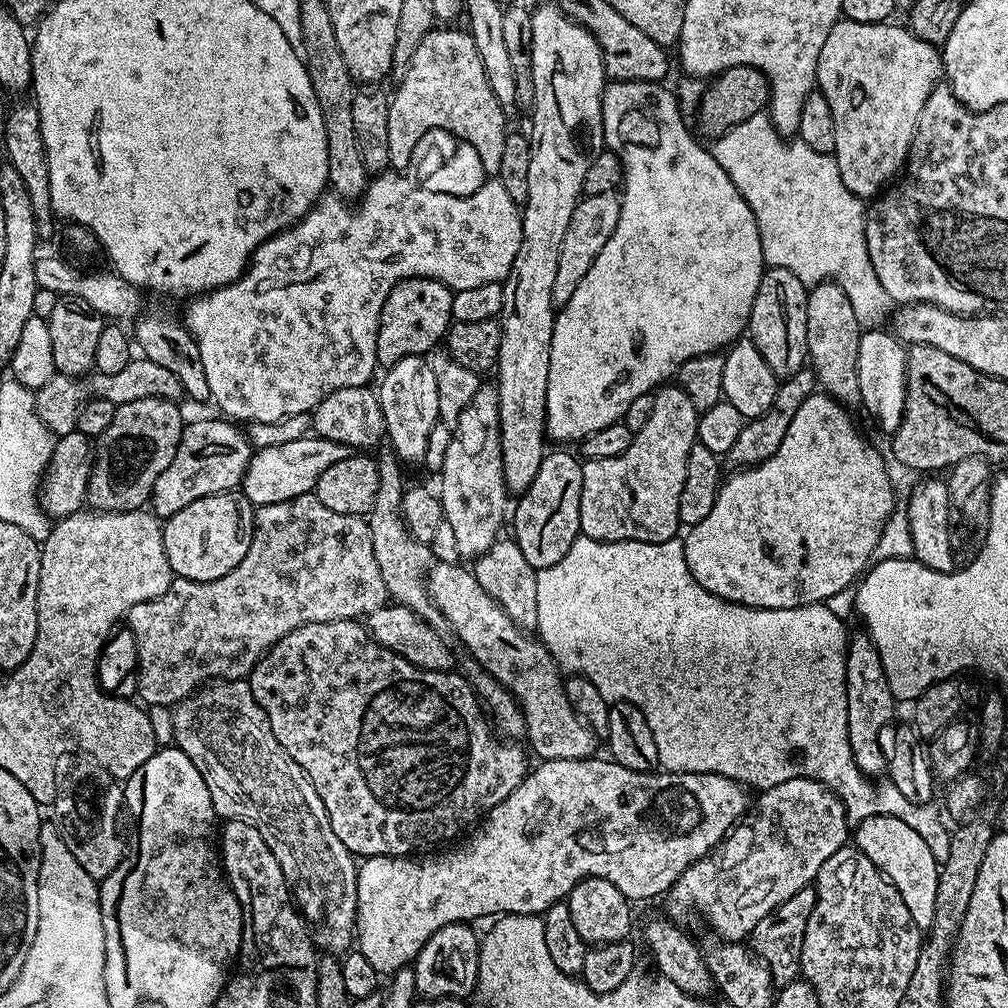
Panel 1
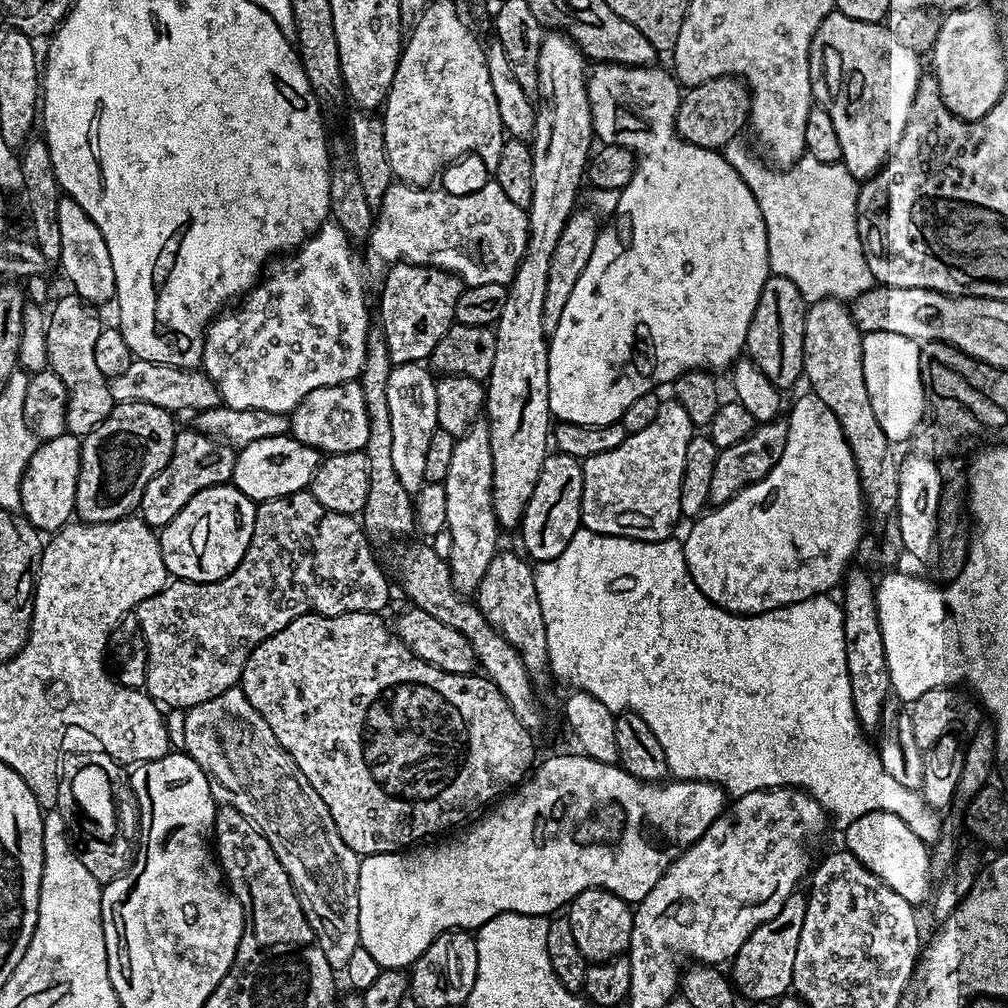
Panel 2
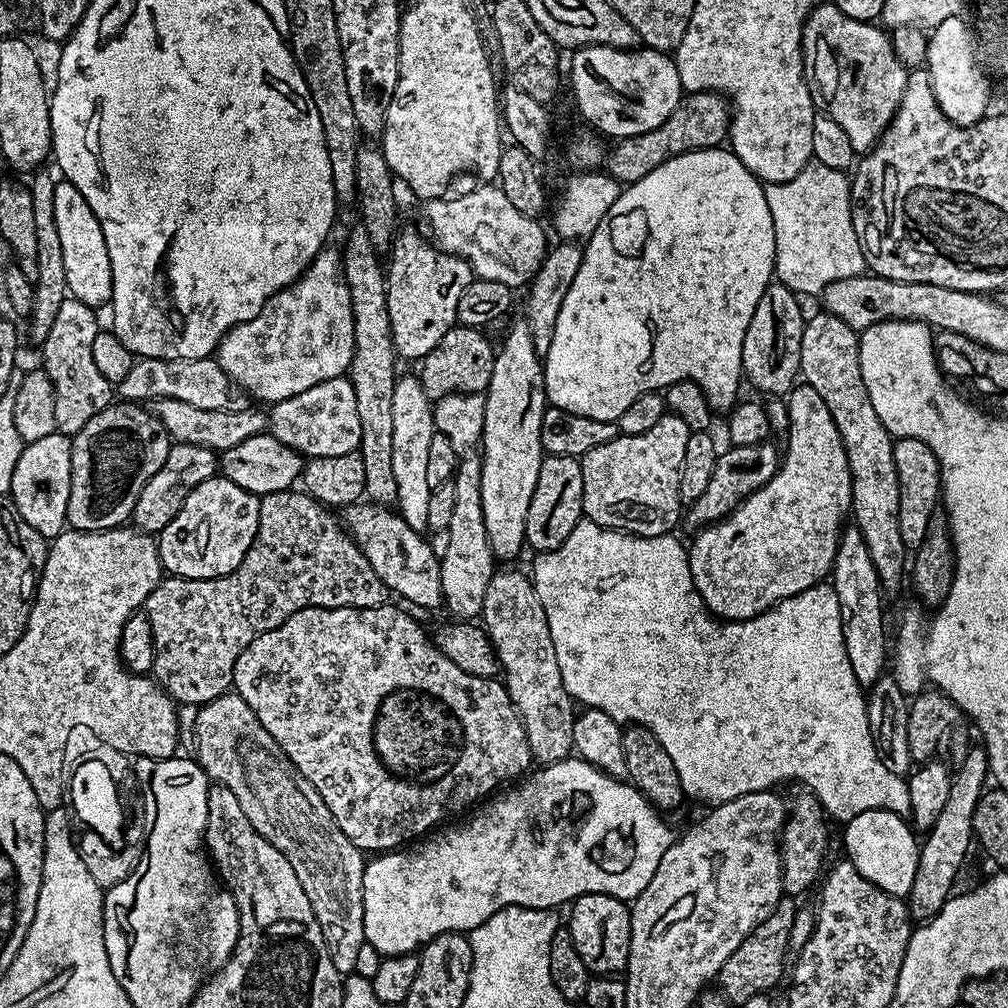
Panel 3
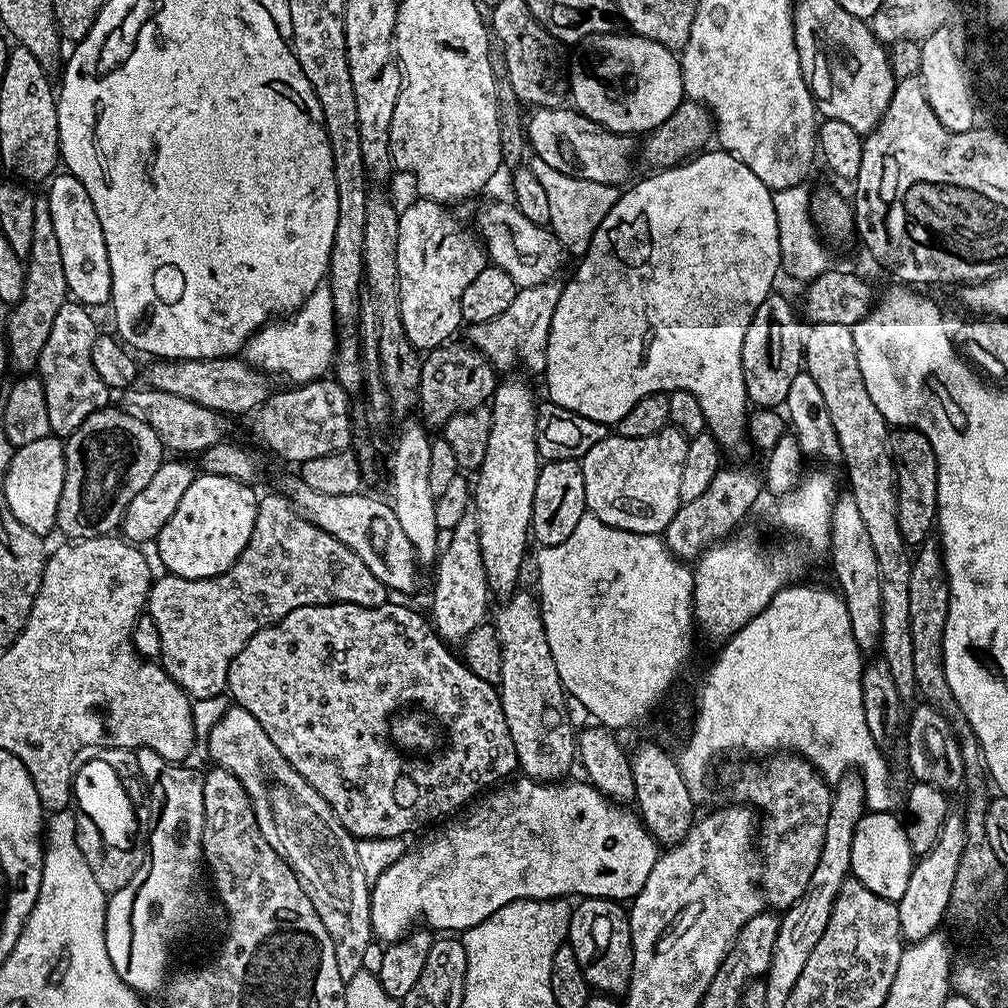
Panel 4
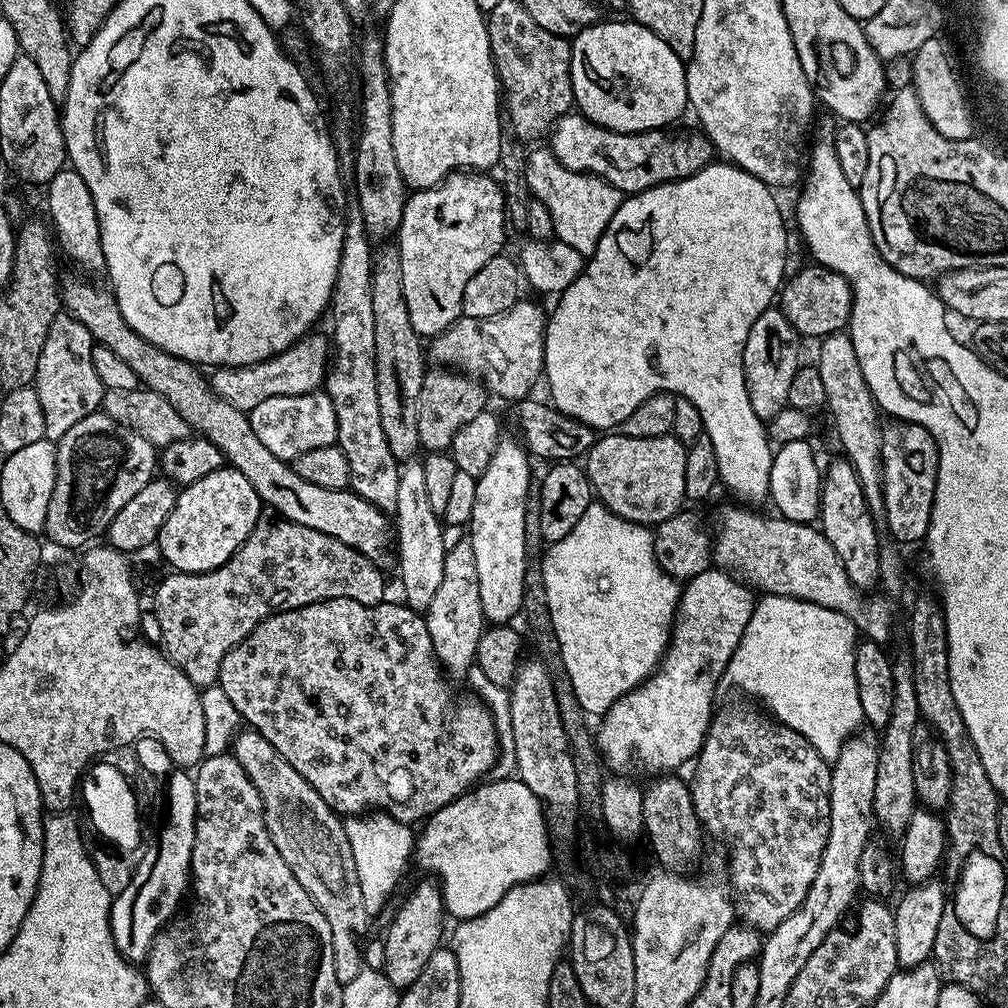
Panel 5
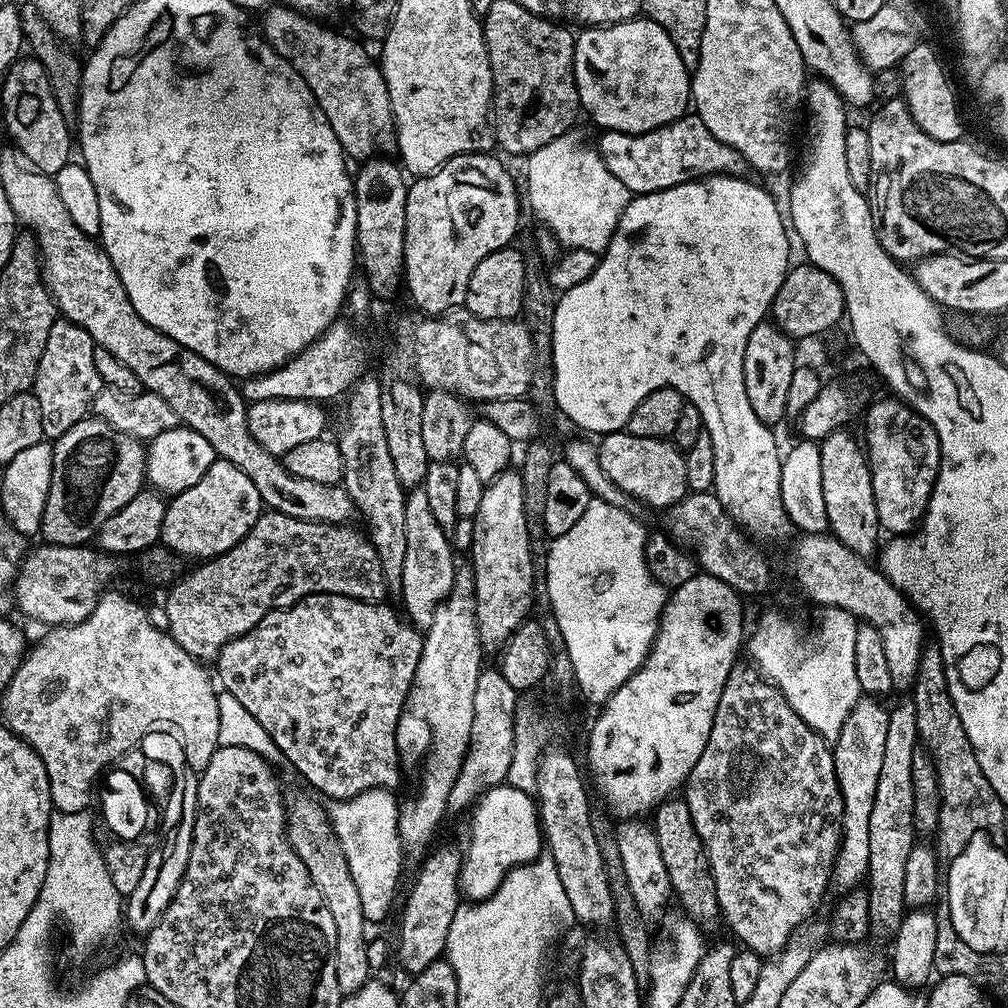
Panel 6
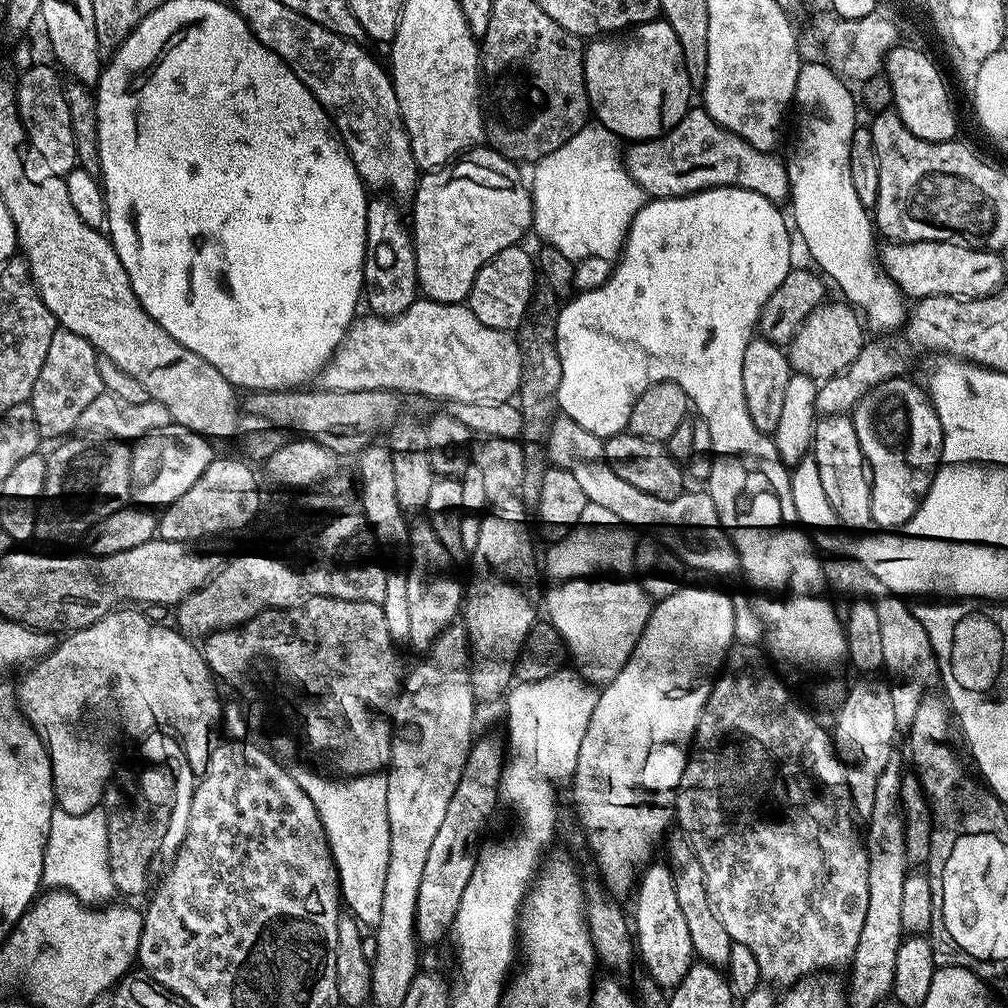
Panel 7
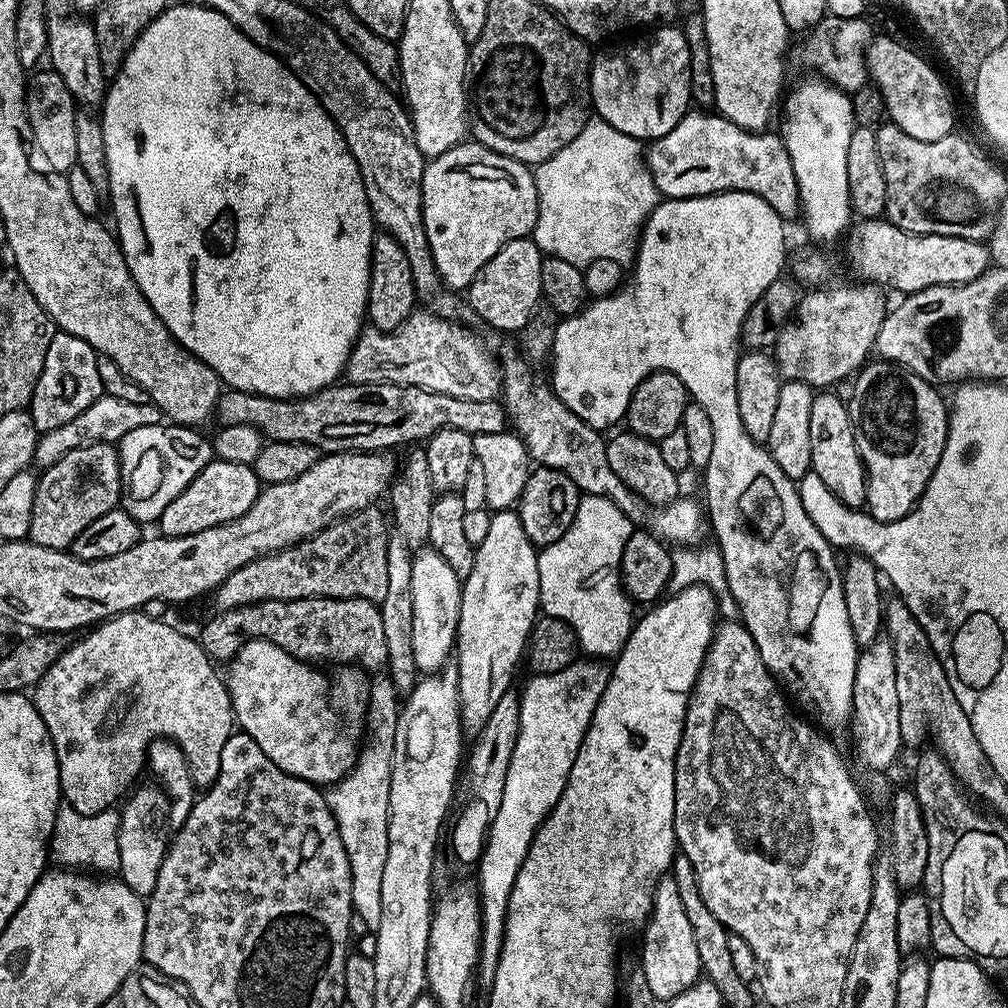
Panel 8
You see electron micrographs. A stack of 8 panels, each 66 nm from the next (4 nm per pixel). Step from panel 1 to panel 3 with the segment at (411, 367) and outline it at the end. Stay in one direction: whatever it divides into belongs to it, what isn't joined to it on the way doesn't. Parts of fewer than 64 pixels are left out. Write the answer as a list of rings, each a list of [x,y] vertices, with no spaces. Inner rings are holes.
[[[401,375],[394,386],[394,482],[398,485],[395,507],[400,517],[415,532],[423,533],[428,528],[430,514],[430,494],[433,488],[426,475],[430,438],[436,430],[432,420],[433,401],[429,400],[426,390],[420,384],[419,375]]]

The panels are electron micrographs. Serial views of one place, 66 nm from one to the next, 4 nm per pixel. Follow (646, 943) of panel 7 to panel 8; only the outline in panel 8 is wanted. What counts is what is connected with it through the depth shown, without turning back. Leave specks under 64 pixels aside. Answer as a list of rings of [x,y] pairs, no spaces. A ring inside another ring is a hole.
[[[671,874],[662,877],[658,882],[652,899],[652,912],[648,915],[642,931],[644,931],[644,945],[640,948],[638,966],[646,974],[646,982],[654,998],[662,1002],[673,1000],[678,994],[682,994],[682,990],[694,986],[694,982],[701,979],[698,946],[694,943],[694,929],[690,927],[690,921],[686,918],[686,906],[682,906],[682,898],[678,895],[678,882],[674,882]]]

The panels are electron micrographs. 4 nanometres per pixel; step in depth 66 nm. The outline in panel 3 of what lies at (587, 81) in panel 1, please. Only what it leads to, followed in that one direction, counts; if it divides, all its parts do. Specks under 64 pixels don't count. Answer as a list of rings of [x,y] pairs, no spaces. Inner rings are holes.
[[[527,323],[516,324],[498,344],[494,374],[484,392],[486,398],[486,422],[482,426],[482,518],[486,518],[486,538],[490,542],[493,557],[500,562],[512,562],[525,547],[526,510],[530,510],[530,498],[534,498],[534,486],[538,486],[538,470],[546,455],[542,446],[542,418],[548,404],[544,393],[544,366],[541,353],[534,346],[532,330]]]

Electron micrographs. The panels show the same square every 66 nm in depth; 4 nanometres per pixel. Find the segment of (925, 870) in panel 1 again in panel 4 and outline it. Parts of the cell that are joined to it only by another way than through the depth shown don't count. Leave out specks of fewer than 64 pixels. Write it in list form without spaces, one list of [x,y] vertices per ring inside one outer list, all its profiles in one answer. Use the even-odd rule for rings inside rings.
[[[865,811],[854,830],[854,846],[850,850],[851,875],[866,890],[874,890],[878,898],[898,901],[906,891],[906,882],[910,882],[910,874],[914,863],[914,853],[910,842],[906,842],[906,830],[902,826],[899,815],[889,812]]]

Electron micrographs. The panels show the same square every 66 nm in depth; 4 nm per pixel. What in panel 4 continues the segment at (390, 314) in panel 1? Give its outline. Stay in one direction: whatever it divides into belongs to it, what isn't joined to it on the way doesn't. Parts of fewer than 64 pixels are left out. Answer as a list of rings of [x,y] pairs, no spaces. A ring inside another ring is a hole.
[[[416,198],[416,201],[400,212],[398,222],[398,286],[400,288],[400,309],[402,326],[406,326],[406,338],[417,350],[439,348],[449,343],[452,336],[462,328],[460,319],[460,299],[466,286],[482,274],[486,266],[484,245],[475,235],[472,236],[447,212],[445,205],[438,200]]]

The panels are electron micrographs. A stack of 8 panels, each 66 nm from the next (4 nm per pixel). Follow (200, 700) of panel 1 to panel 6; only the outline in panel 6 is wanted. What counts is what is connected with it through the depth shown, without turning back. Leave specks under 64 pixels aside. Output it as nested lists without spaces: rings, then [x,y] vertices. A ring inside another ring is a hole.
[[[296,796],[290,800],[290,807],[286,812],[286,835],[288,844],[298,854],[310,878],[318,886],[326,910],[330,910],[334,918],[336,931],[334,974],[338,978],[338,990],[341,994],[355,994],[362,990],[362,986],[374,972],[366,954],[368,945],[366,935],[364,936],[366,921],[361,899],[358,898],[358,887],[354,886],[354,880],[350,876],[342,844],[331,828],[325,805],[323,803],[320,805],[321,801],[316,800],[311,800],[308,796]]]

